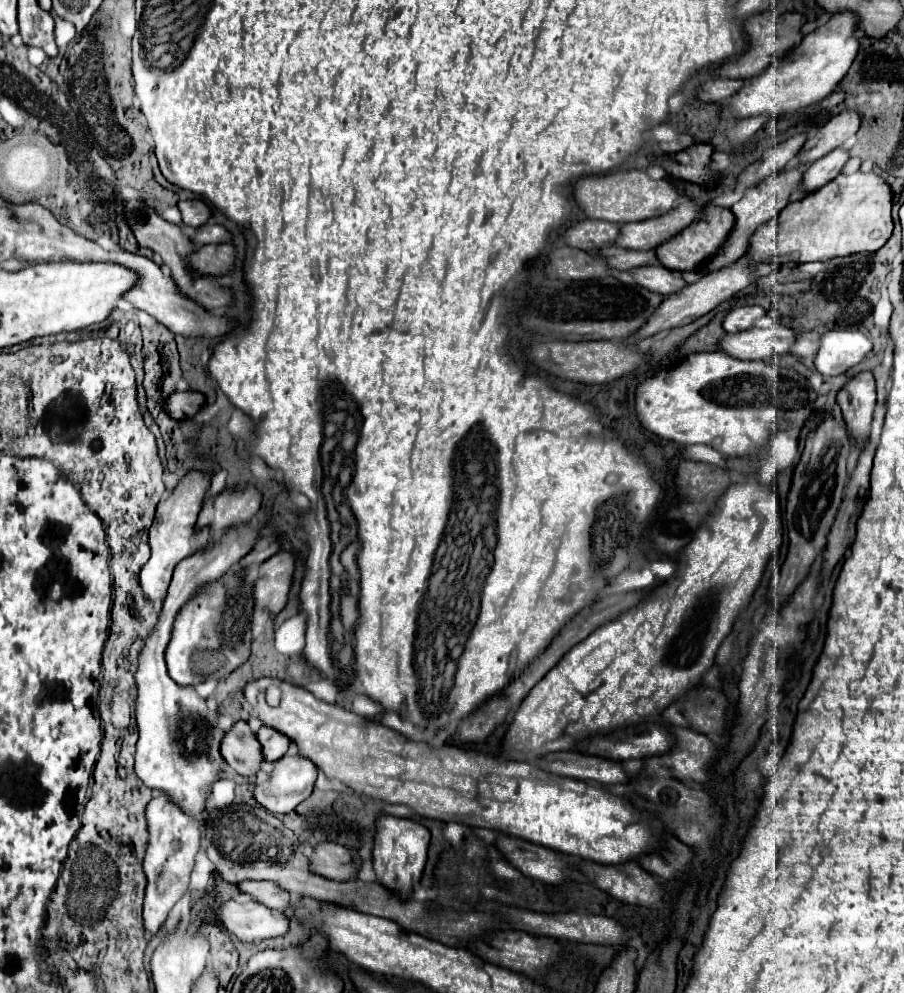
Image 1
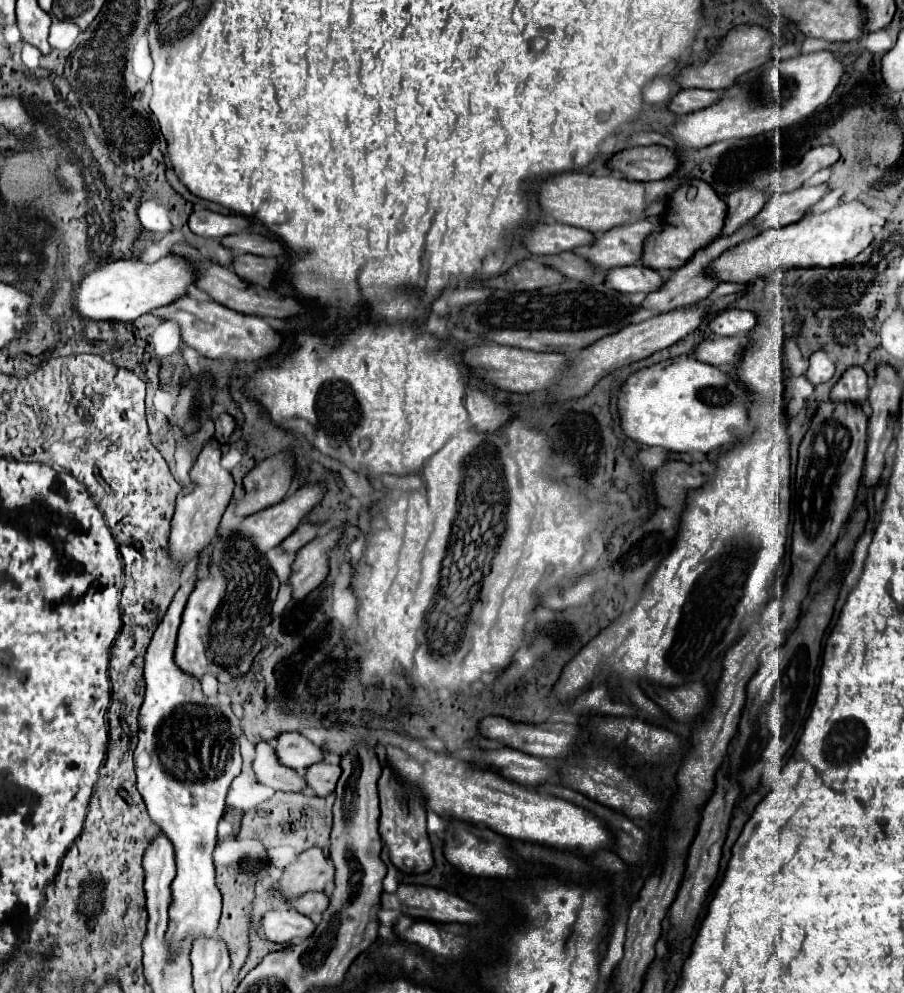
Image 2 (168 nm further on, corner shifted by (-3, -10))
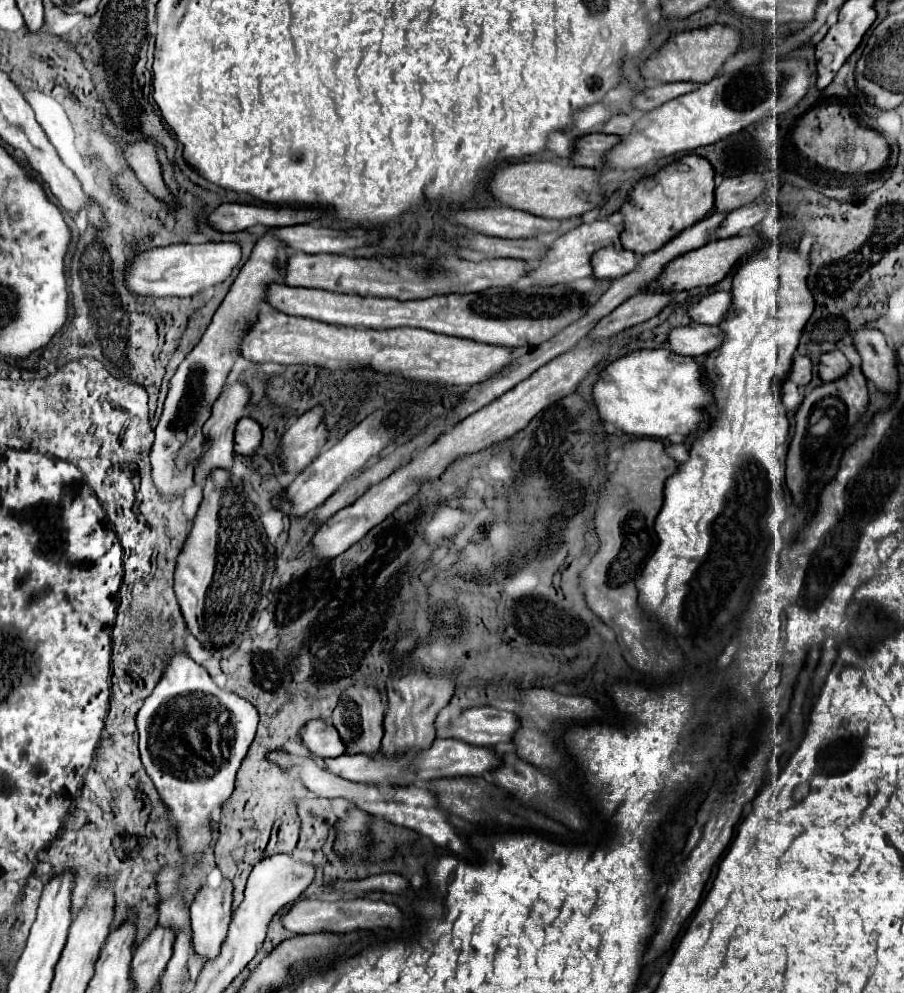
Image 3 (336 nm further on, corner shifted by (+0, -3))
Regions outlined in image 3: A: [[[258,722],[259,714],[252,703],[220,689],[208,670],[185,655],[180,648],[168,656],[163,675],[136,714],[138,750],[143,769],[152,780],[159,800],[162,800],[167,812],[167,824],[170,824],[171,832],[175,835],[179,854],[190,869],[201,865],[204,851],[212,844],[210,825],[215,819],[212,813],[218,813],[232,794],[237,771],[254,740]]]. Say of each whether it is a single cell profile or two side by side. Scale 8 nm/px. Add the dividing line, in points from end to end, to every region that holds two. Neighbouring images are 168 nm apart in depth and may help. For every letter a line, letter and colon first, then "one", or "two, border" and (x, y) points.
A: one

